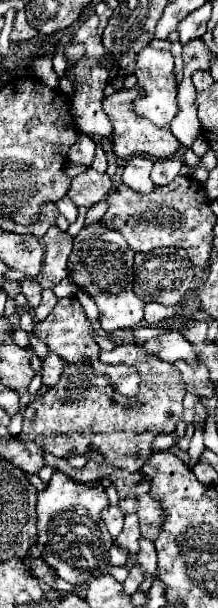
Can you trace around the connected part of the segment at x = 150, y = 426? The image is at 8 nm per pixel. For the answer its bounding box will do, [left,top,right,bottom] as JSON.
[20,344,186,472]

